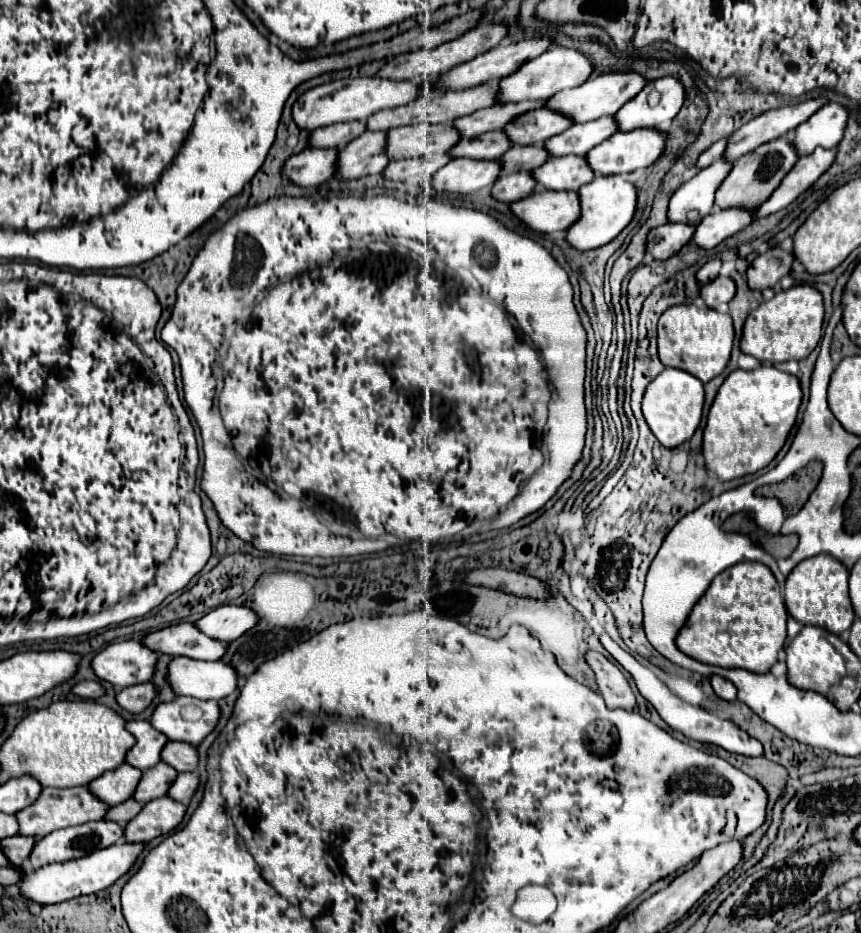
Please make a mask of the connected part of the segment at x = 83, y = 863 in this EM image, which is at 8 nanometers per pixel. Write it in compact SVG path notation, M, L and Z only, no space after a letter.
M126 839L114 843L112 847L106 847L102 851L94 851L86 857L80 859L72 859L66 863L52 863L50 867L42 867L42 869L24 869L24 879L20 883L22 895L26 899L44 903L44 905L52 905L52 903L62 903L80 895L90 895L102 889L108 889L112 883L116 883L122 875L126 875L130 871L130 867L136 863L138 855L142 853L144 843L128 843Z

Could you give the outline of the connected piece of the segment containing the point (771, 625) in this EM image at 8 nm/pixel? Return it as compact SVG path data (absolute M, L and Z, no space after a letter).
M754 561L736 563L714 577L678 633L678 649L702 663L768 673L786 641L788 611L772 571Z

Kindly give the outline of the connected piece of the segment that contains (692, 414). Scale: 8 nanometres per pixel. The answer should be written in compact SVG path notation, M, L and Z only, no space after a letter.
M664 369L648 387L642 401L642 413L646 423L650 425L656 439L674 449L692 439L694 431L700 427L702 421L702 407L704 407L704 387L702 383L686 371L680 369Z

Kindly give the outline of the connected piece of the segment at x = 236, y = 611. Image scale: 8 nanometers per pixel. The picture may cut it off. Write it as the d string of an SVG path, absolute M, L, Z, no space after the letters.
M222 605L196 621L196 625L214 639L234 641L258 625L258 615L244 605Z

